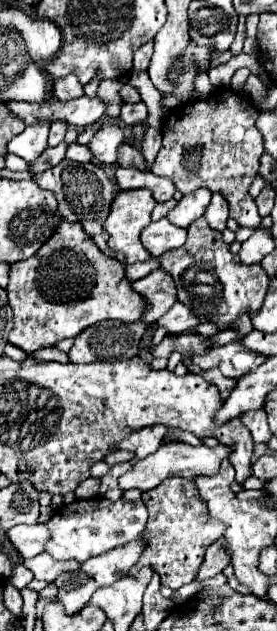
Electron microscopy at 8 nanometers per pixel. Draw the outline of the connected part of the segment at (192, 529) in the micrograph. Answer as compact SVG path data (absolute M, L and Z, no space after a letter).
M166 478L156 488L144 492L142 500L146 502L150 514L144 530L148 546L142 552L140 562L132 566L128 574L134 576L140 566L152 566L152 570L160 574L164 586L178 590L180 586L190 584L196 578L206 548L224 536L224 524L210 518L208 508L200 500L194 482L186 478Z

